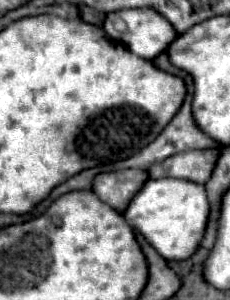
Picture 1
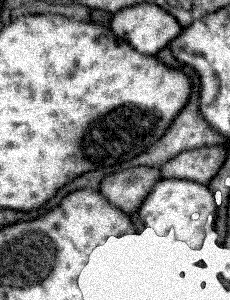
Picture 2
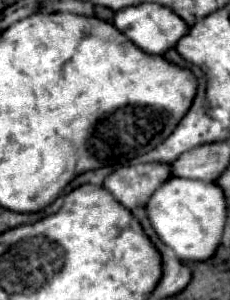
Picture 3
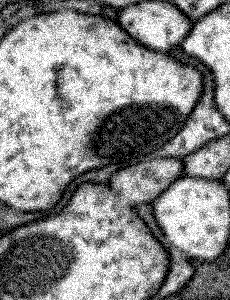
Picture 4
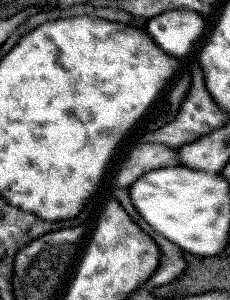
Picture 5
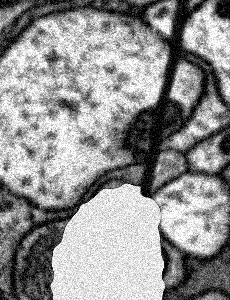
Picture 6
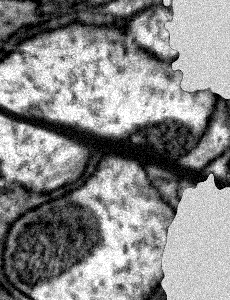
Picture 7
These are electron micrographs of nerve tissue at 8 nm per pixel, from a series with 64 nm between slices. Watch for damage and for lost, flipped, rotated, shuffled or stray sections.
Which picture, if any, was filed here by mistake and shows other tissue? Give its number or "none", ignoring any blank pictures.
none

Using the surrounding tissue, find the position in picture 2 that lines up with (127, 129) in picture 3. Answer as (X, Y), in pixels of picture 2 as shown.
(125, 130)

